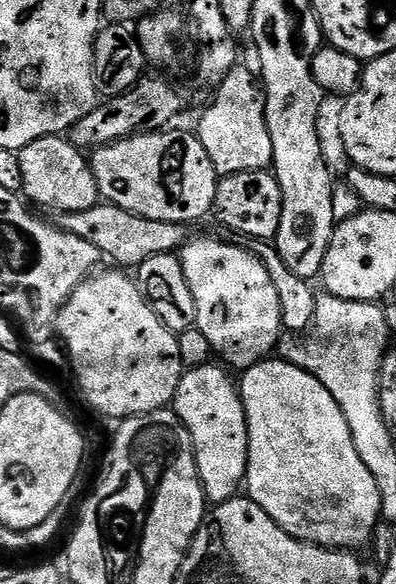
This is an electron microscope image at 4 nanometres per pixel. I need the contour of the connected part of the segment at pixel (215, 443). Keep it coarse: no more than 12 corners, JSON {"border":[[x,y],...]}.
{"border":[[222,366],[188,370],[173,410],[211,505],[240,494],[249,429]]}

